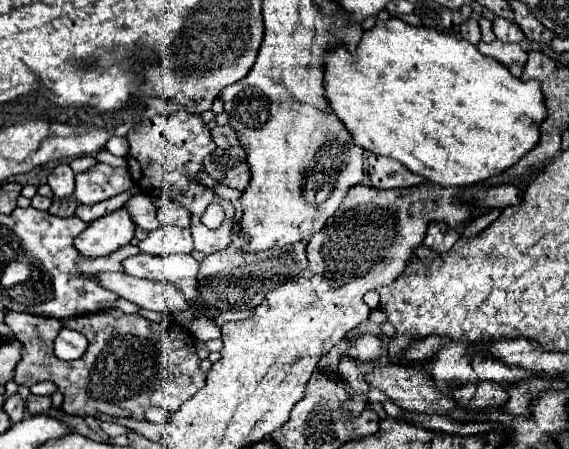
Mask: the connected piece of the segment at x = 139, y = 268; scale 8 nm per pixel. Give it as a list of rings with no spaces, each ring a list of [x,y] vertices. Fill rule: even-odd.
[[[140,252],[132,258],[126,258],[122,266],[130,276],[178,286],[188,302],[196,302],[200,298],[196,284],[196,272],[200,264],[192,256],[148,256]]]

